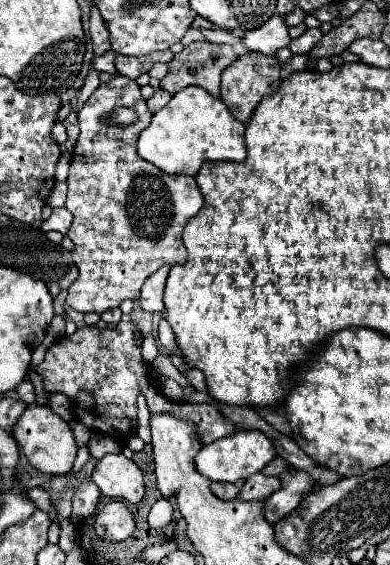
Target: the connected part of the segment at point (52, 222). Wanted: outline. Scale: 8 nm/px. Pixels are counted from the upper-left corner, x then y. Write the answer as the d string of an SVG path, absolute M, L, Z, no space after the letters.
M53 208L53 214L49 216L49 220L45 220L43 224L41 224L41 230L43 232L49 232L49 230L57 230L57 232L61 232L63 236L67 236L67 232L69 232L69 226L71 226L71 214L69 214L69 210L67 208Z

